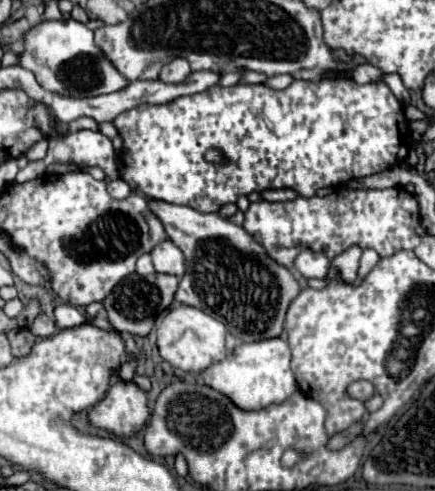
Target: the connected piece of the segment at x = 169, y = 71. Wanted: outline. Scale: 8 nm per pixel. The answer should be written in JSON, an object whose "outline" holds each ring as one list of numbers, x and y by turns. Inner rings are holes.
{"outline":[[177,57,177,59,173,59,173,61,169,61,169,63,163,65,159,79,165,81,165,83,181,83,181,81,185,81,185,77,187,77,189,73,191,73,189,61]]}

